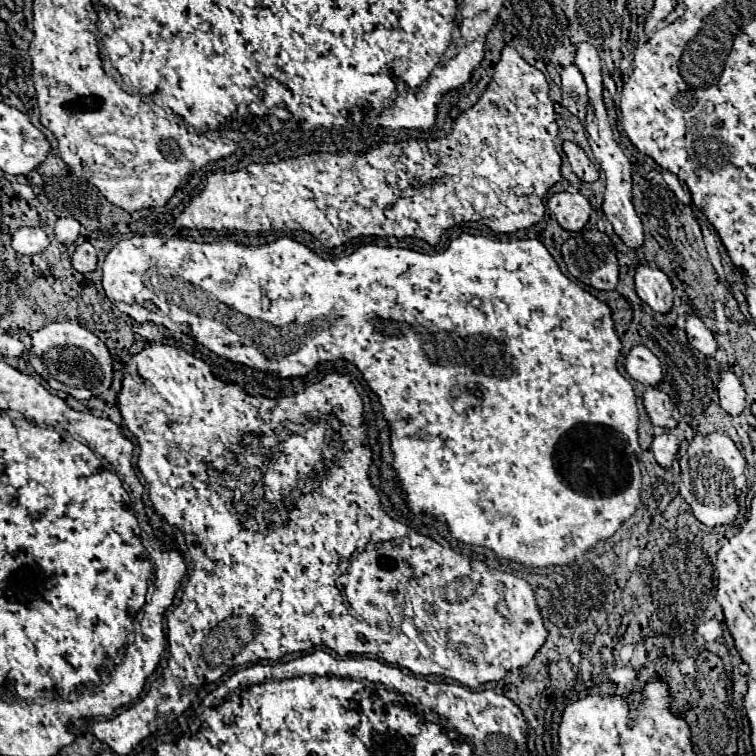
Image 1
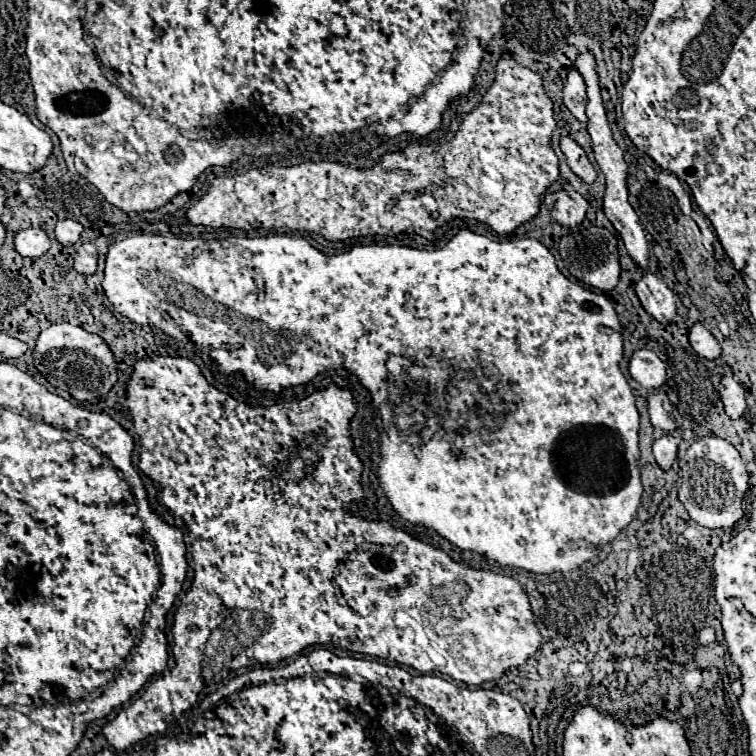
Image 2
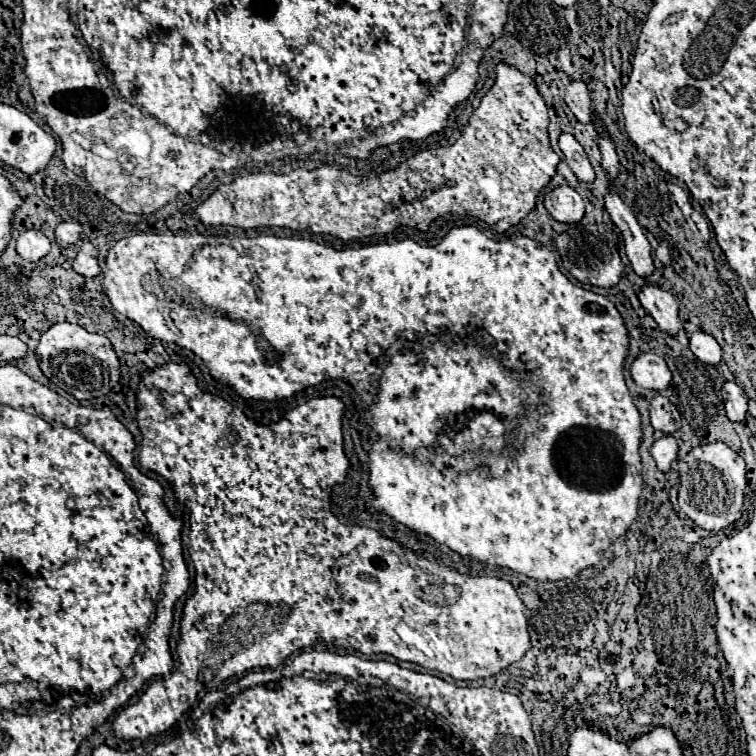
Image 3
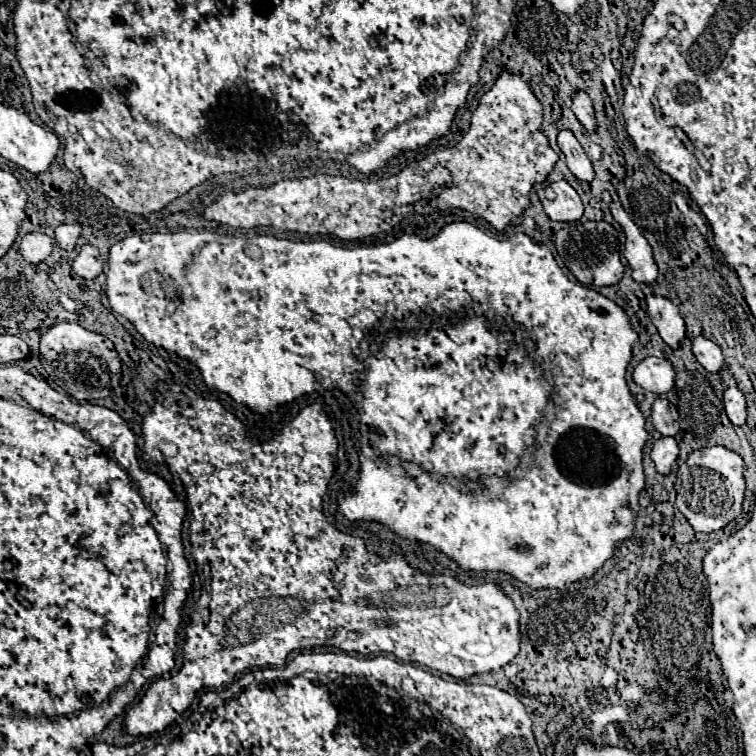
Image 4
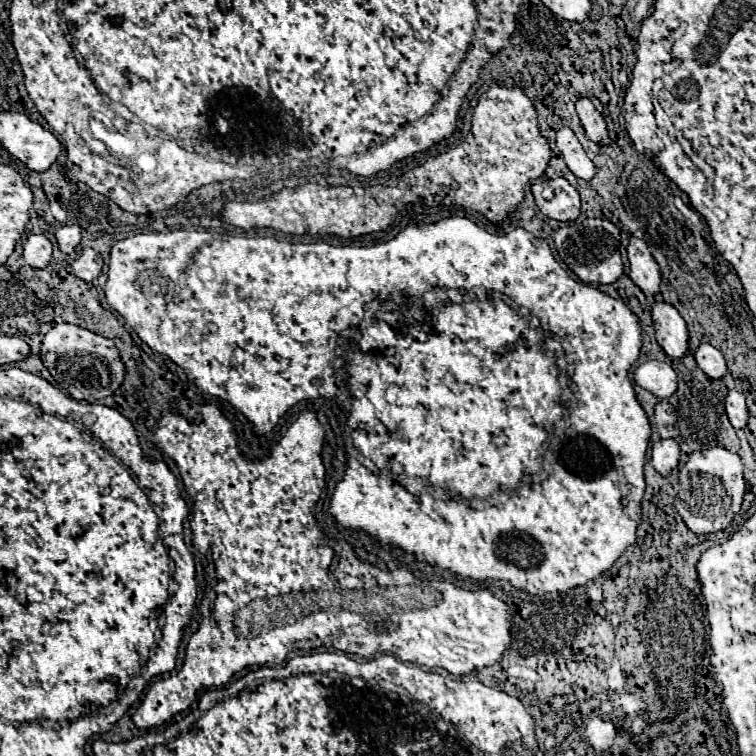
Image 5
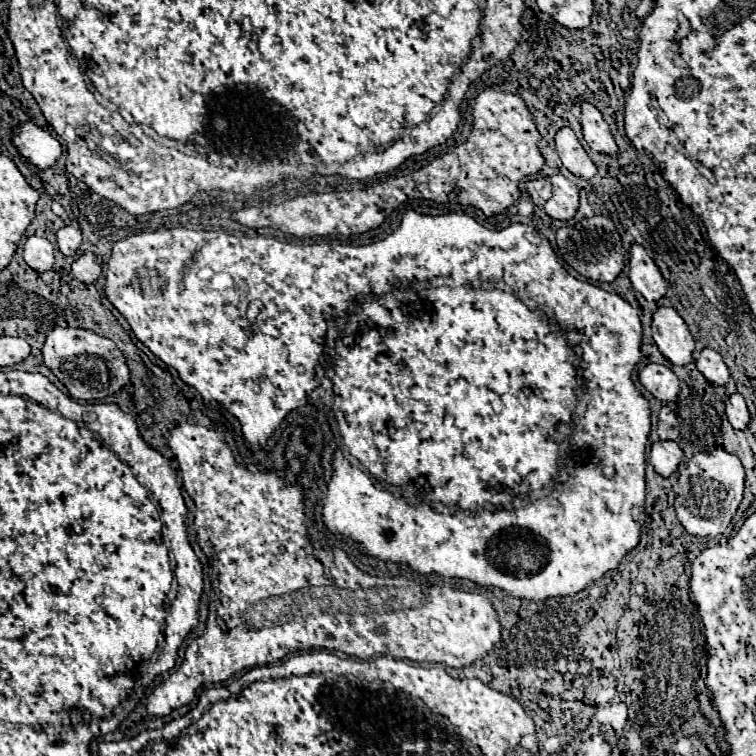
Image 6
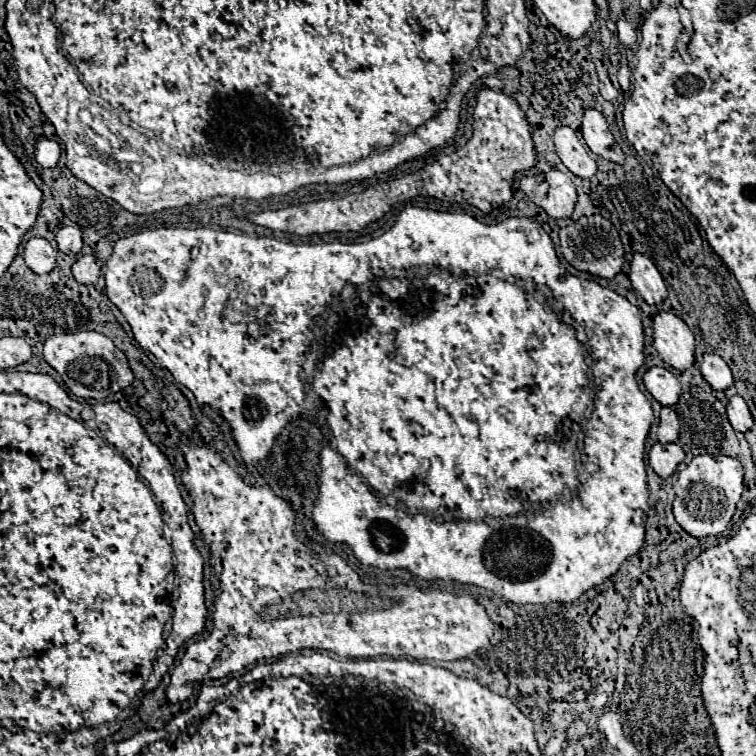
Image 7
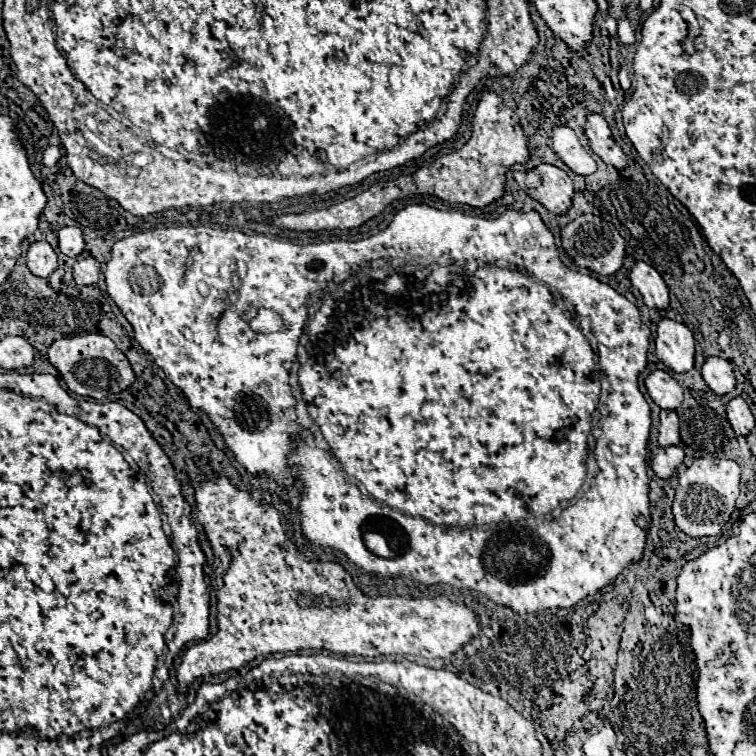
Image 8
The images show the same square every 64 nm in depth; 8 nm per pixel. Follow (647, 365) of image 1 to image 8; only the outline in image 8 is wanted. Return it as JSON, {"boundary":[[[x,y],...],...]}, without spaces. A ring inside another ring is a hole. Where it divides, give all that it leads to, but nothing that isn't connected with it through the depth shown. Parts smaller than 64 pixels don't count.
{"boundary":[[[654,370],[646,378],[646,390],[650,398],[660,406],[668,410],[676,410],[682,400],[682,386],[666,372],[666,370]]]}

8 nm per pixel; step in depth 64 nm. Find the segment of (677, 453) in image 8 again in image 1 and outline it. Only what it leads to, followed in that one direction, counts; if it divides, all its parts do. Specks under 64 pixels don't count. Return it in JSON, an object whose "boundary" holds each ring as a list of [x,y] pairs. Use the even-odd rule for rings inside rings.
{"boundary":[[[664,432],[664,434],[656,436],[654,442],[652,442],[652,450],[654,450],[656,462],[662,468],[670,468],[672,462],[674,462],[674,458],[676,458],[676,452],[678,452],[676,436],[672,436],[670,432]]]}

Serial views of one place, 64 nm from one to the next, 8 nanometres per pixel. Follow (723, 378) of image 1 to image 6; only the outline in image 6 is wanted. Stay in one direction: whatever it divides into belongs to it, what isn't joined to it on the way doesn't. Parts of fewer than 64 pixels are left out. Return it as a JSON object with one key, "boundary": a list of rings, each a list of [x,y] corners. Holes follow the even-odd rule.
{"boundary":[[[734,392],[728,402],[726,402],[726,416],[732,424],[734,430],[744,430],[750,422],[750,414],[748,414],[748,408],[746,408],[746,402],[742,398],[742,394]]]}

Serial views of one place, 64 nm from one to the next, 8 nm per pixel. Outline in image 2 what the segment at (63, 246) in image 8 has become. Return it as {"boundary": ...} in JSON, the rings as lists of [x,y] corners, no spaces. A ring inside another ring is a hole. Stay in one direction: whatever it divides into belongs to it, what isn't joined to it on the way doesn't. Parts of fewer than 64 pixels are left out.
{"boundary":[[[58,220],[56,224],[56,240],[64,246],[72,246],[80,240],[80,234],[84,228],[80,228],[80,224],[76,224],[76,220]]]}

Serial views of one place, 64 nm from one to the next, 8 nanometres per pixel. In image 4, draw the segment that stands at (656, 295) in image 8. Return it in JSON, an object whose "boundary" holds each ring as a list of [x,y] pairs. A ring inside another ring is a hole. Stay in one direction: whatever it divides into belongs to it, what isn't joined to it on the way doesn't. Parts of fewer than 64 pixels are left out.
{"boundary":[[[612,202],[610,210],[612,210],[614,220],[622,226],[622,230],[626,234],[626,252],[624,252],[624,256],[626,256],[630,268],[632,268],[632,278],[638,280],[638,282],[654,284],[654,280],[658,276],[658,268],[654,264],[650,244],[646,242],[640,228],[634,224],[634,220],[622,208],[620,202]]]}

